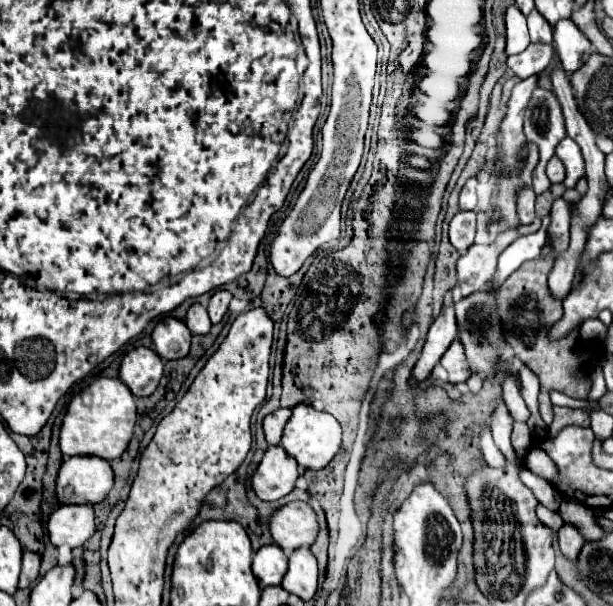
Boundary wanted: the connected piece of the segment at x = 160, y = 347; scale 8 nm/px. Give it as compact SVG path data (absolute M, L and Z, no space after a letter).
M166 317L156 325L152 333L152 341L154 341L154 351L162 359L172 361L172 359L186 357L186 353L190 351L192 333L184 321L176 317Z

